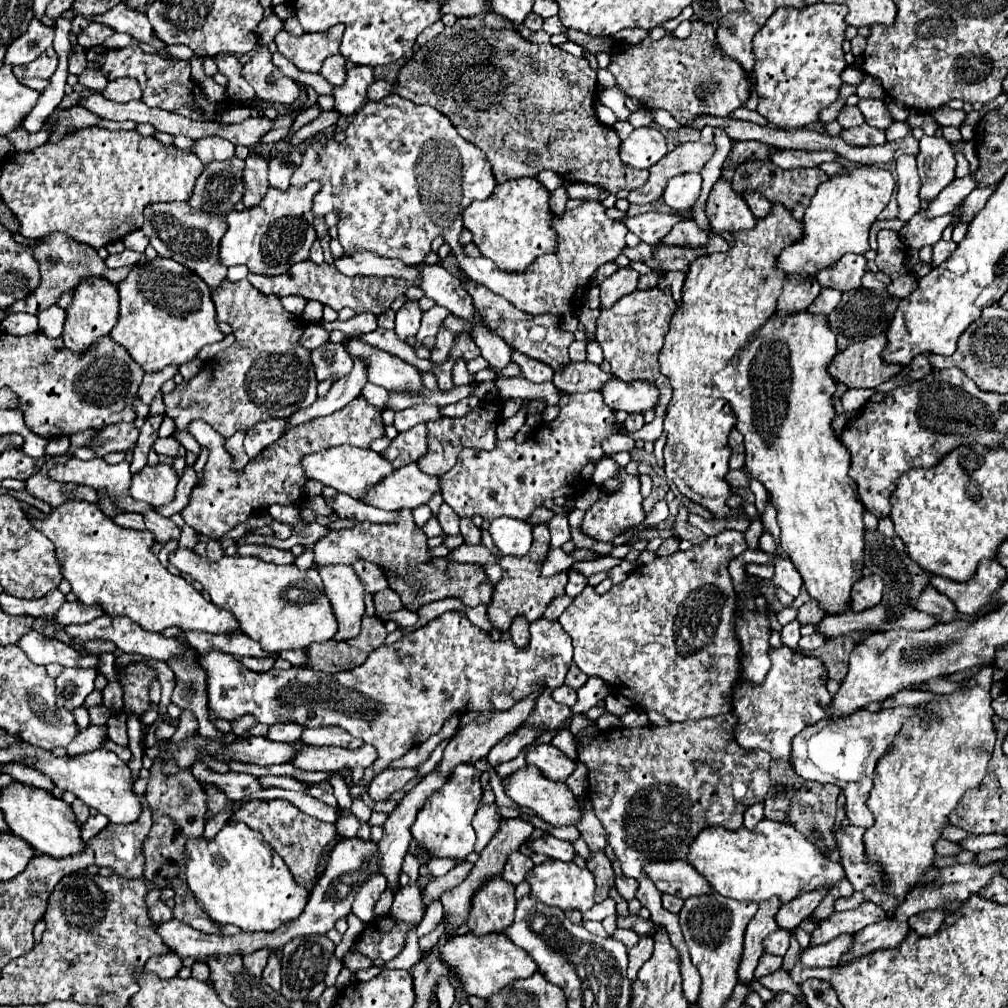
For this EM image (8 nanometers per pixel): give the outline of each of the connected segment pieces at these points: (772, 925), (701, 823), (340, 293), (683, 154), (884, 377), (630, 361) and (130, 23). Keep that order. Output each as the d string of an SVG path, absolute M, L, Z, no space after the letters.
M777 898L759 902L759 910L753 916L753 920L749 922L747 932L745 932L745 952L743 952L741 966L739 966L739 982L741 984L745 984L753 978L757 960L763 954L763 938L779 928L775 922L775 914L779 908L781 908L781 902Z
M721 714L703 720L671 722L665 728L619 728L599 732L587 746L581 746L579 760L589 768L587 798L601 820L607 842L621 862L623 874L639 880L637 900L649 908L651 920L665 926L671 944L681 958L683 992L689 1004L699 998L701 976L691 964L681 934L679 916L663 910L661 894L641 872L647 860L685 860L689 842L707 826L739 828L745 808L763 802L769 790L771 756L763 750L745 750L733 736L735 716Z
M311 260L293 264L285 274L281 276L255 276L249 274L247 280L261 290L263 294L277 294L277 296L303 296L307 300L317 300L325 306L331 306L333 310L341 310L345 306L353 308L357 314L361 312L373 312L375 316L383 314L393 300L397 300L397 296L405 294L405 290L409 286L415 286L415 282L407 282L407 280L399 280L399 278L385 278L385 300L383 300L383 278L373 278L373 276L343 276L333 264L315 264Z
M685 142L679 144L675 150L667 152L655 168L649 168L649 180L627 194L627 200L631 204L649 204L655 202L663 188L667 186L667 180L671 176L687 174L687 172L699 172L703 164L713 156L715 144L703 144L703 142Z
M885 334L873 336L871 340L855 342L847 350L837 352L827 372L833 380L847 388L871 388L897 376L901 368L891 368L879 360L879 352L887 346Z
M659 286L651 290L635 290L623 298L617 300L615 306L601 310L601 316L597 320L597 342L605 354L605 360L611 364L611 370L617 378L623 382L633 380L645 380L657 386L659 400L657 406L667 406L671 400L671 384L669 380L659 372L657 356L663 348L663 338L669 330L669 320L675 312L677 304L671 298L669 288L661 290Z
M123 2L115 4L111 10L107 10L103 14L91 16L89 20L105 24L105 26L113 28L115 32L125 32L125 34L133 36L139 42L147 42L147 44L155 46L161 56L167 56L167 52L163 50L163 42L153 36L153 28L151 28L149 20L147 20L147 16L143 16L137 10L127 8L127 4L123 4Z

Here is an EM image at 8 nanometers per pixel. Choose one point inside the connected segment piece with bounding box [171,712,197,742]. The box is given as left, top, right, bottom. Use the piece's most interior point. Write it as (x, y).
(187, 726)

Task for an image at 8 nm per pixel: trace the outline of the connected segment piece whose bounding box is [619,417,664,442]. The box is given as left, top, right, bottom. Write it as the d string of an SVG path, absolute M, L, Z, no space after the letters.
M656 417L653 422L649 422L649 424L645 424L641 430L636 432L628 433L623 424L619 424L619 433L627 434L633 438L633 440L649 440L649 442L655 442L659 436L661 436L661 432L663 432L663 422L664 417Z

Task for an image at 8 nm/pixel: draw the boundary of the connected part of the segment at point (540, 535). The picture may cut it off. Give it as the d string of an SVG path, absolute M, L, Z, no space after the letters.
M537 524L533 528L533 546L531 550L521 556L521 558L507 558L503 556L499 560L503 576L501 580L495 584L495 592L493 592L493 600L487 608L487 616L489 622L493 624L493 628L507 632L513 618L517 616L525 616L527 622L535 622L543 616L545 608L549 606L549 602L557 596L565 594L565 584L567 584L567 572L563 574L555 574L551 578L541 576L541 564L543 564L543 556L547 556L549 552L549 532L545 524Z

